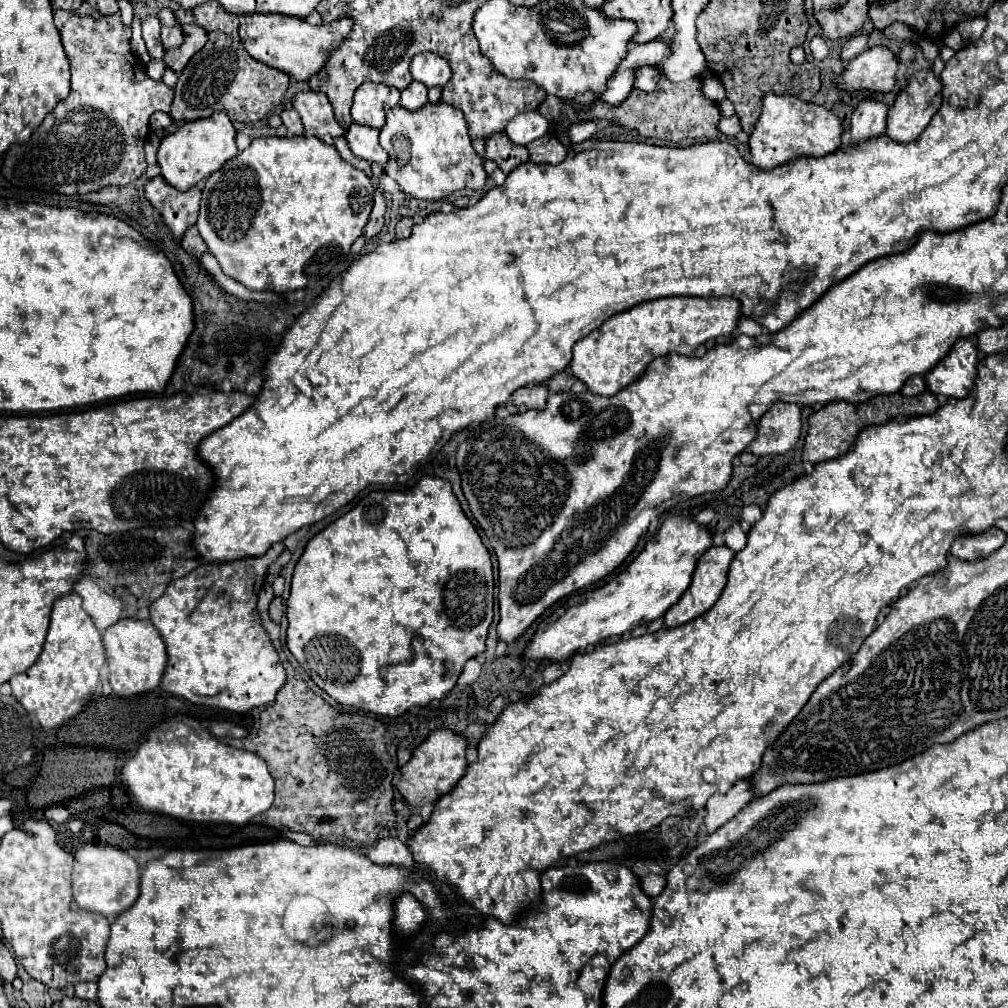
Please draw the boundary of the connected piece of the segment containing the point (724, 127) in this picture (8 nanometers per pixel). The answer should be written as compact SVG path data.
M732 114L732 116L724 116L722 120L720 120L720 124L718 124L718 128L720 128L720 132L722 134L726 134L726 136L736 136L742 128L740 128L740 118L738 118L738 114Z

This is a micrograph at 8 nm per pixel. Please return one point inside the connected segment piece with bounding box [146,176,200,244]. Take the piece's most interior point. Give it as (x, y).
(178, 209)

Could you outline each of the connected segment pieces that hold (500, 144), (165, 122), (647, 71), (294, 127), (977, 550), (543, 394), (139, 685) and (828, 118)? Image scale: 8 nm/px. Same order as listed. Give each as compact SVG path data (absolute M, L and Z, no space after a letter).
M494 134L486 138L486 158L496 162L504 174L510 174L516 166L528 162L528 150L512 144L504 134Z
M154 112L150 116L150 128L168 128L172 124L172 118L164 112Z
M642 66L640 70L636 70L636 82L634 82L634 88L644 90L644 92L652 92L652 90L656 88L658 80L660 80L658 68L654 68L654 66Z
M284 110L280 116L282 116L284 126L288 128L288 134L302 134L304 132L302 120L300 120L300 116L298 116L296 110Z
M992 528L992 530L986 530L982 534L956 538L954 546L950 548L950 554L956 556L958 560L972 562L972 560L980 560L980 558L990 556L1004 542L1006 542L1006 534L1002 530L998 530L998 528Z
M538 384L538 386L526 386L526 388L516 390L514 396L512 396L512 402L520 412L524 412L524 410L544 410L546 398L548 398L548 388Z
M122 618L110 628L106 628L102 640L110 670L110 686L116 696L130 698L136 694L150 692L160 684L160 678L166 668L166 646L150 620Z
M766 94L762 100L762 116L756 122L754 132L750 134L752 164L760 170L772 170L796 158L816 158L834 154L842 148L840 136L842 124L830 110L812 102L802 102L798 98Z

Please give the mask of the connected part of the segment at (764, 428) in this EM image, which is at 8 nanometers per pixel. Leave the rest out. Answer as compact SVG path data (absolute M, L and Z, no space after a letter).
M776 402L758 422L756 440L750 442L748 450L756 456L784 454L800 438L800 408L798 404Z

